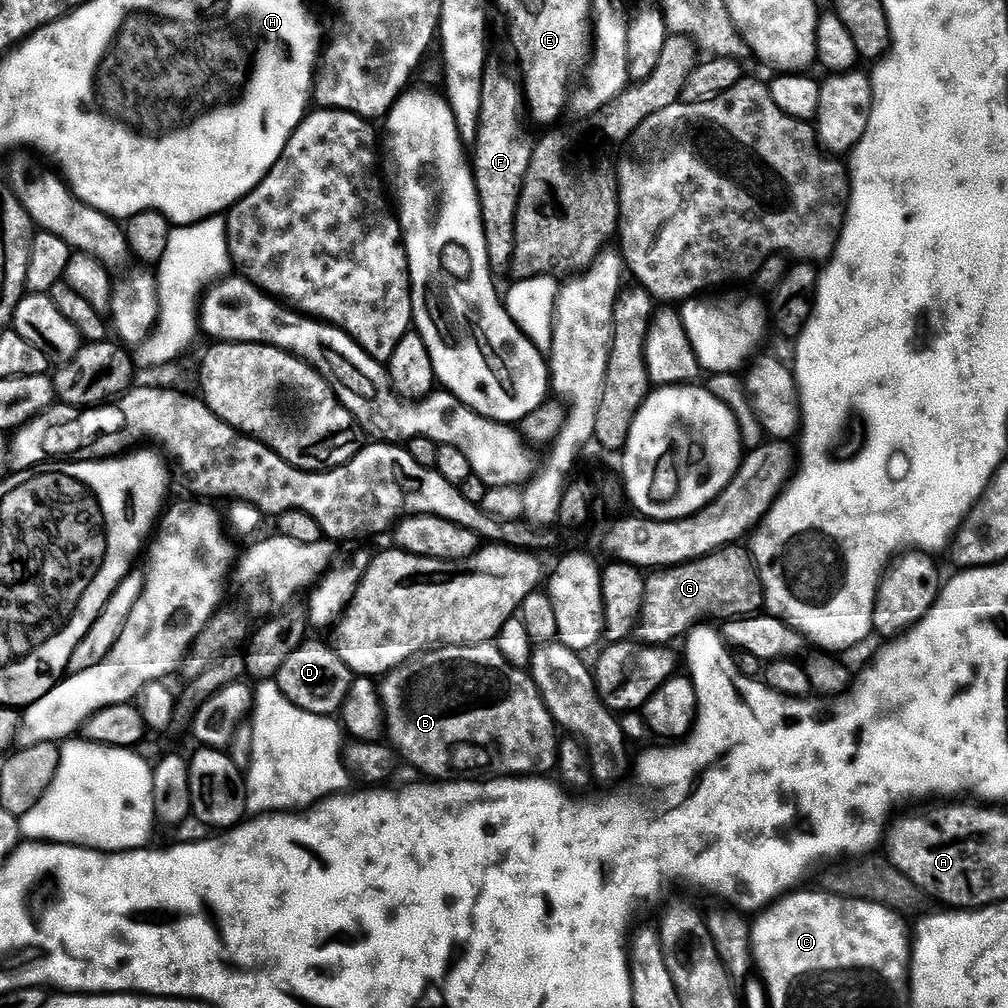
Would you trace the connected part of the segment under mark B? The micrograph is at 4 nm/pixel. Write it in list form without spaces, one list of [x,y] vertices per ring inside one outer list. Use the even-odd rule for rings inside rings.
[[[495,643],[470,644],[463,648],[448,646],[428,659],[409,680],[397,675],[385,679],[382,684],[391,747],[418,771],[425,772],[428,775],[425,777],[436,782],[483,780],[491,773],[488,772],[491,768],[496,774],[530,776],[551,773],[548,771],[559,765],[562,740],[556,737],[556,719],[550,714],[531,675],[513,666]]]

